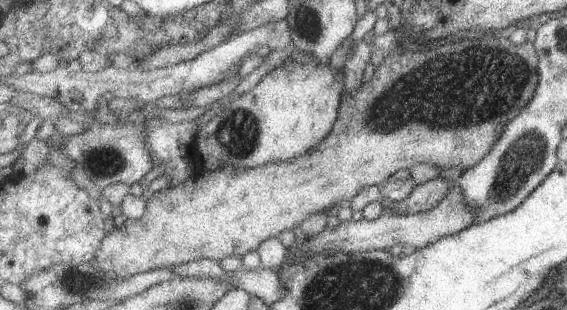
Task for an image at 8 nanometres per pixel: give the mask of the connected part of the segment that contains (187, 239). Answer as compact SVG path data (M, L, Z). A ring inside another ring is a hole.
M494 34L492 36L484 36L484 38L480 38L480 40L464 40L464 42L450 42L450 44L446 44L446 46L442 46L442 48L436 48L436 50L428 50L428 52L412 52L412 46L406 46L403 50L398 51L398 54L387 54L384 58L384 61L376 68L376 73L371 81L365 83L360 90L356 90L356 92L352 92L352 94L345 94L343 97L343 104L342 108L340 108L340 118L338 122L336 122L336 126L334 130L330 132L330 135L324 139L324 142L318 146L318 148L314 148L308 152L308 154L304 156L300 156L300 158L294 158L294 160L288 160L288 162L272 162L270 164L260 167L254 168L246 168L246 170L242 170L242 168L236 168L236 166L226 166L220 168L220 170L208 171L203 169L197 176L192 176L188 182L184 182L184 184L178 184L178 186L174 186L172 183L168 186L168 188L164 188L161 191L153 193L152 196L147 198L148 203L148 210L146 210L146 214L142 216L142 218L129 218L126 220L126 223L122 226L118 226L116 228L110 228L110 232L106 238L104 238L104 242L102 244L102 248L100 248L98 254L96 254L95 263L98 268L102 268L104 272L110 272L110 274L114 274L114 278L118 278L118 280L126 280L126 278L132 278L132 276L136 276L136 274L140 274L141 272L146 271L153 271L154 269L173 269L175 266L180 266L181 264L188 264L189 262L194 262L195 260L202 260L202 259L212 259L213 261L222 262L224 258L228 258L228 256L246 256L246 254L250 254L250 252L258 251L260 246L264 244L264 242L272 237L280 237L286 231L293 231L298 228L298 226L302 226L312 214L318 214L322 212L334 212L336 204L340 204L340 202L348 202L353 200L360 194L362 188L372 185L384 185L388 183L388 180L396 174L396 172L400 172L400 170L410 170L410 168L414 168L414 166L418 166L418 164L426 164L431 163L439 166L441 168L463 168L464 172L474 168L474 166L478 166L484 158L488 156L489 150L492 150L494 144L496 144L499 140L499 136L503 134L503 131L508 127L508 124L516 118L520 112L527 106L528 103L531 102L532 96L536 93L536 86L538 86L538 78L539 78L539 61L538 61L538 54L536 54L536 47L535 43L531 41L526 41L524 44L520 44L520 46L516 46L516 44L512 44L510 40L506 40L506 38L494 38Z

